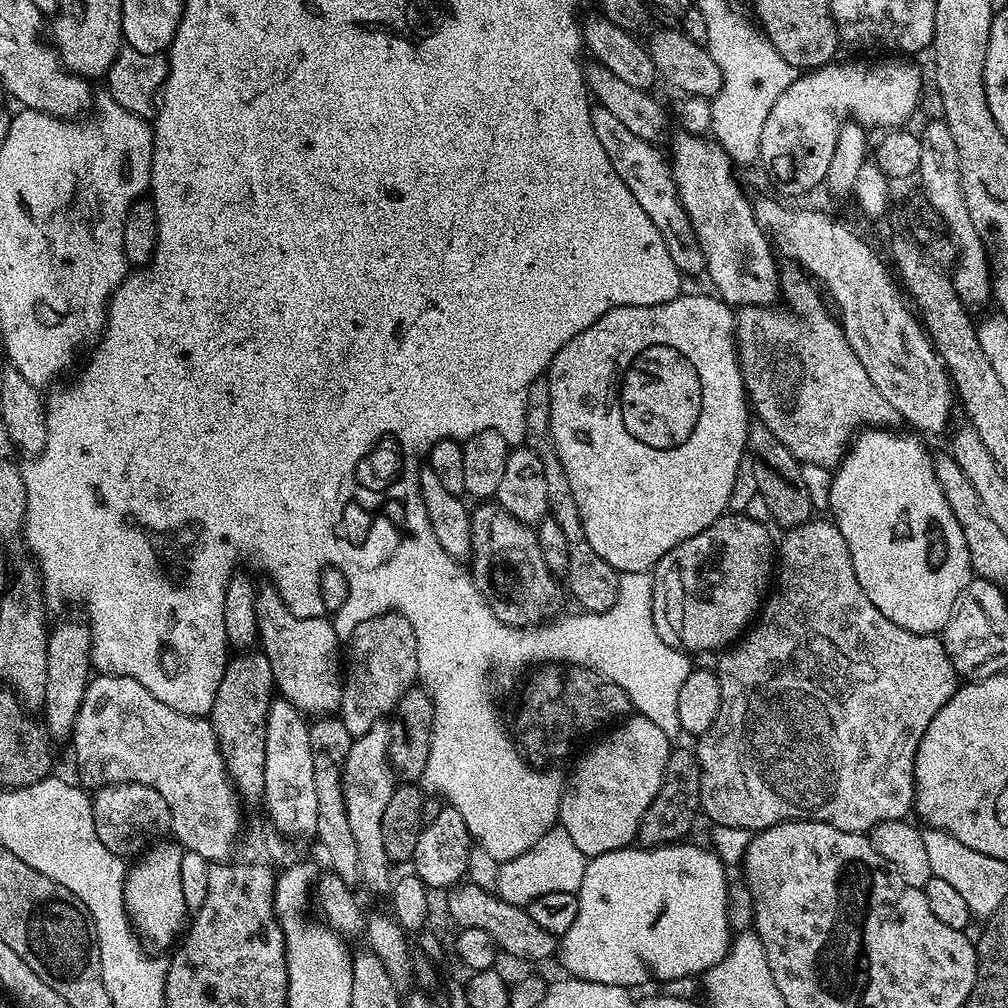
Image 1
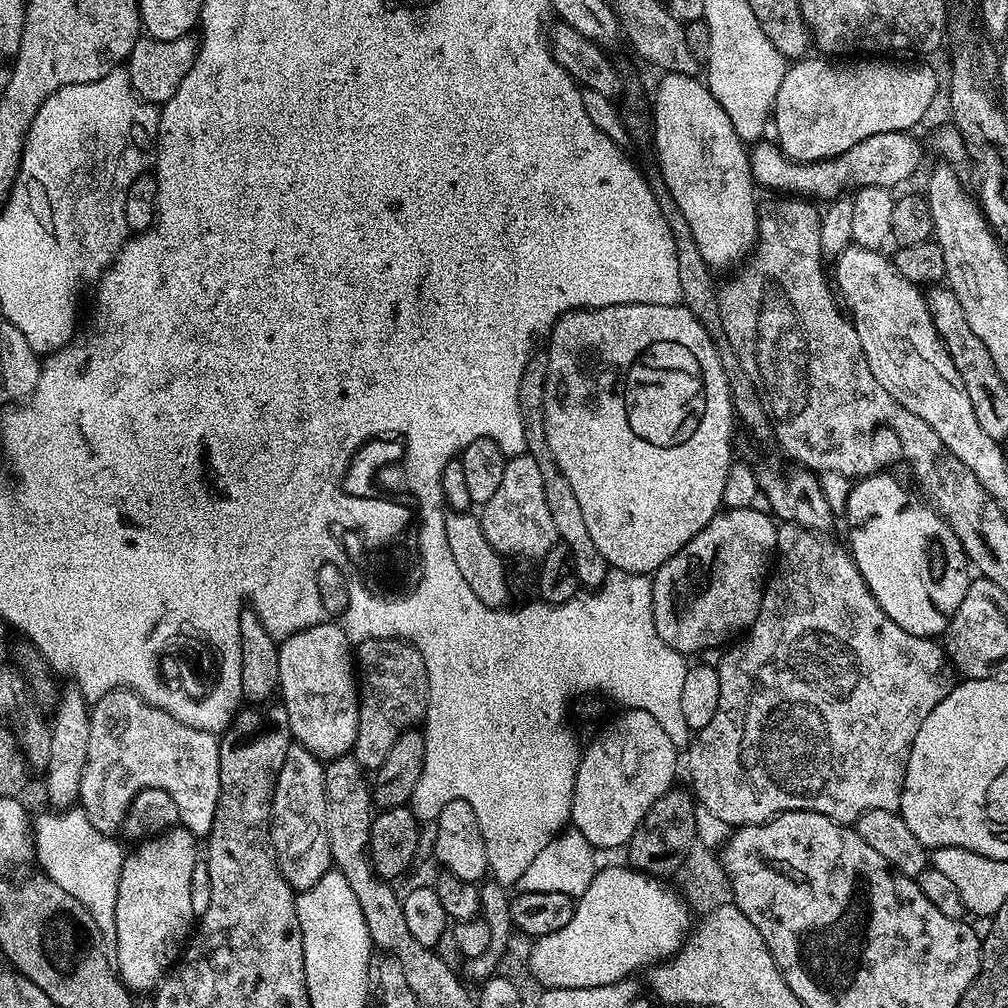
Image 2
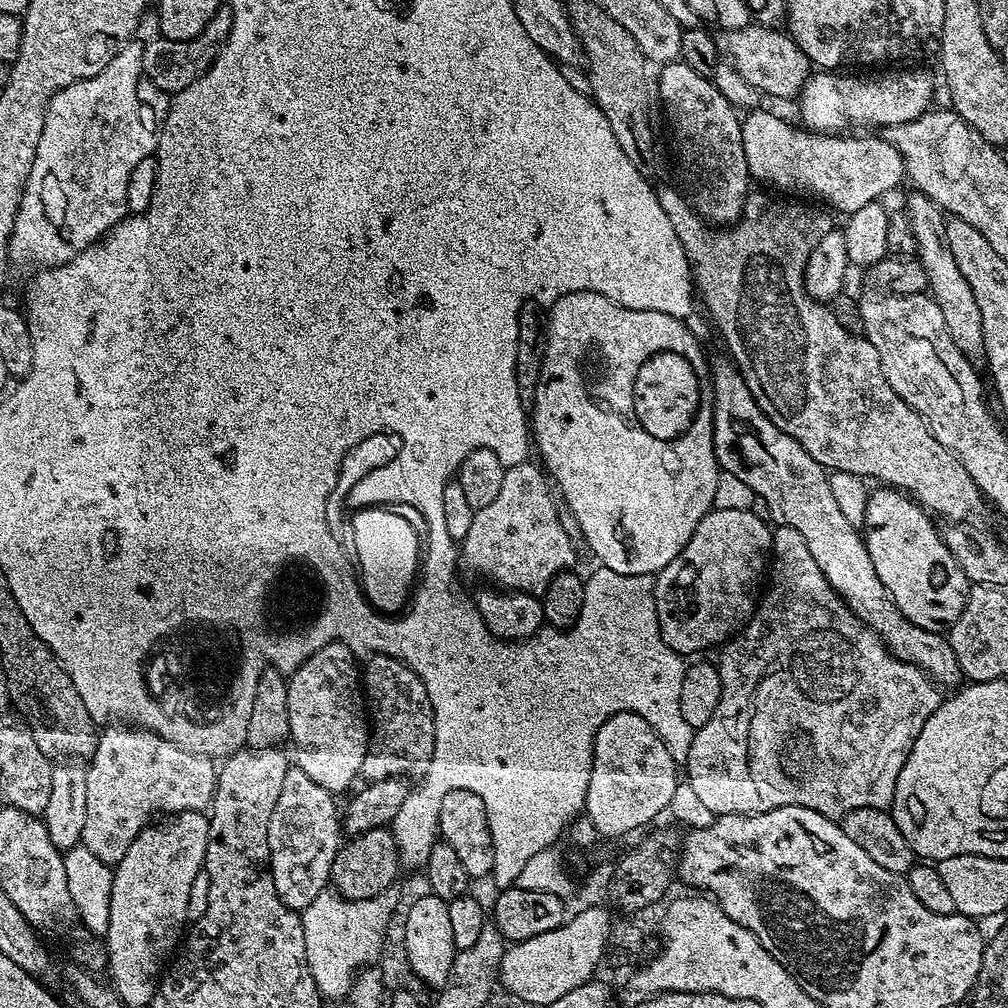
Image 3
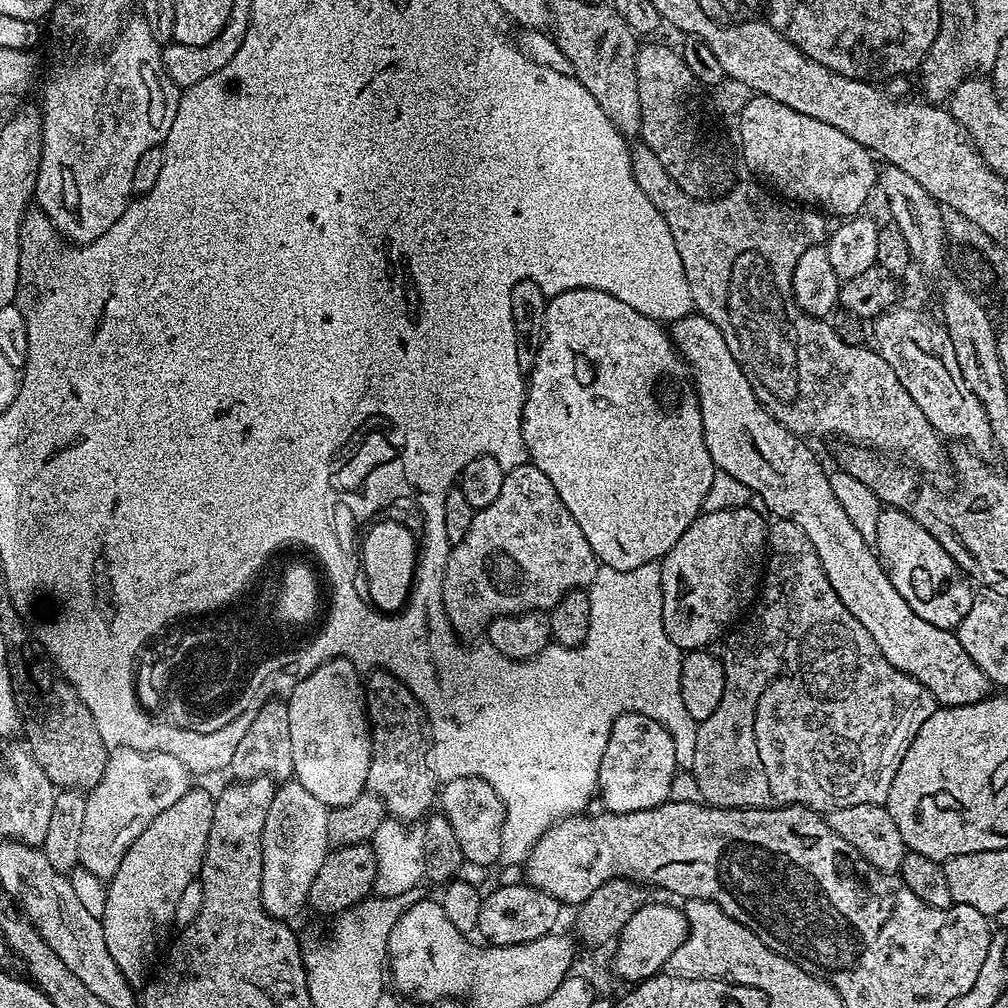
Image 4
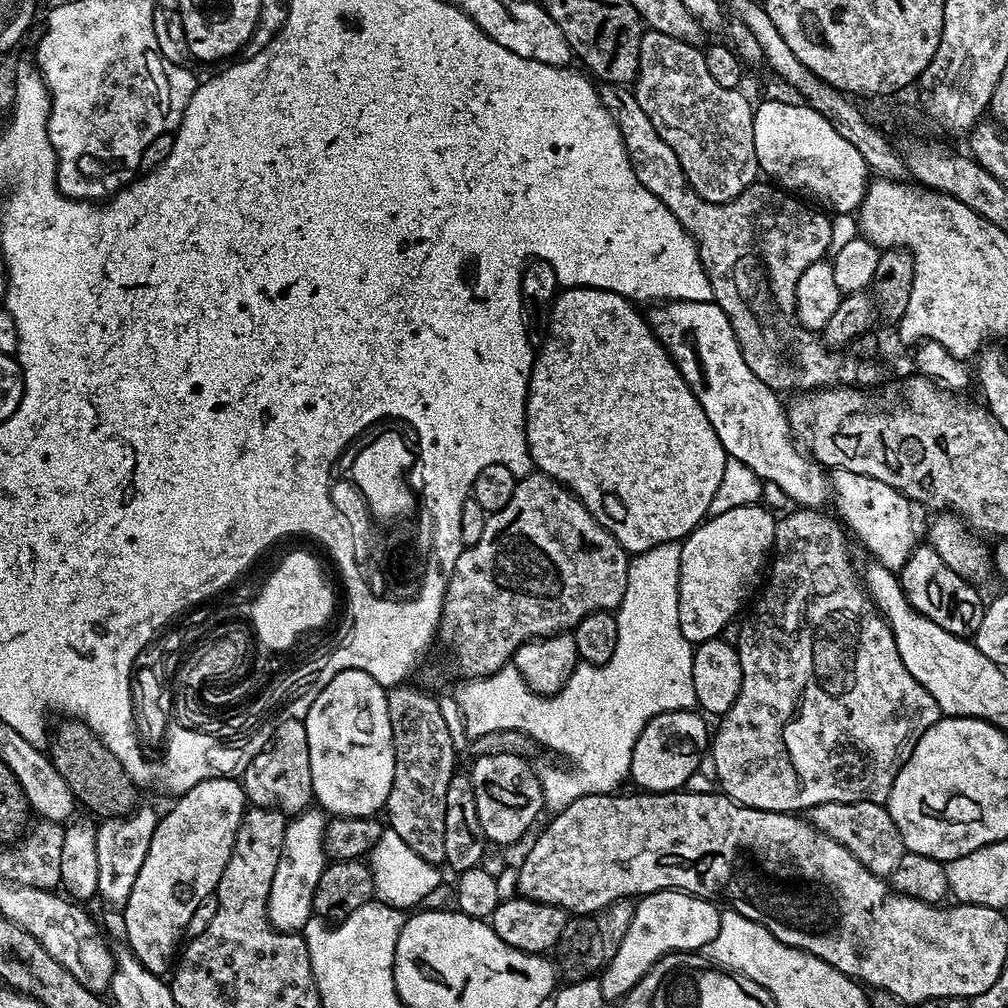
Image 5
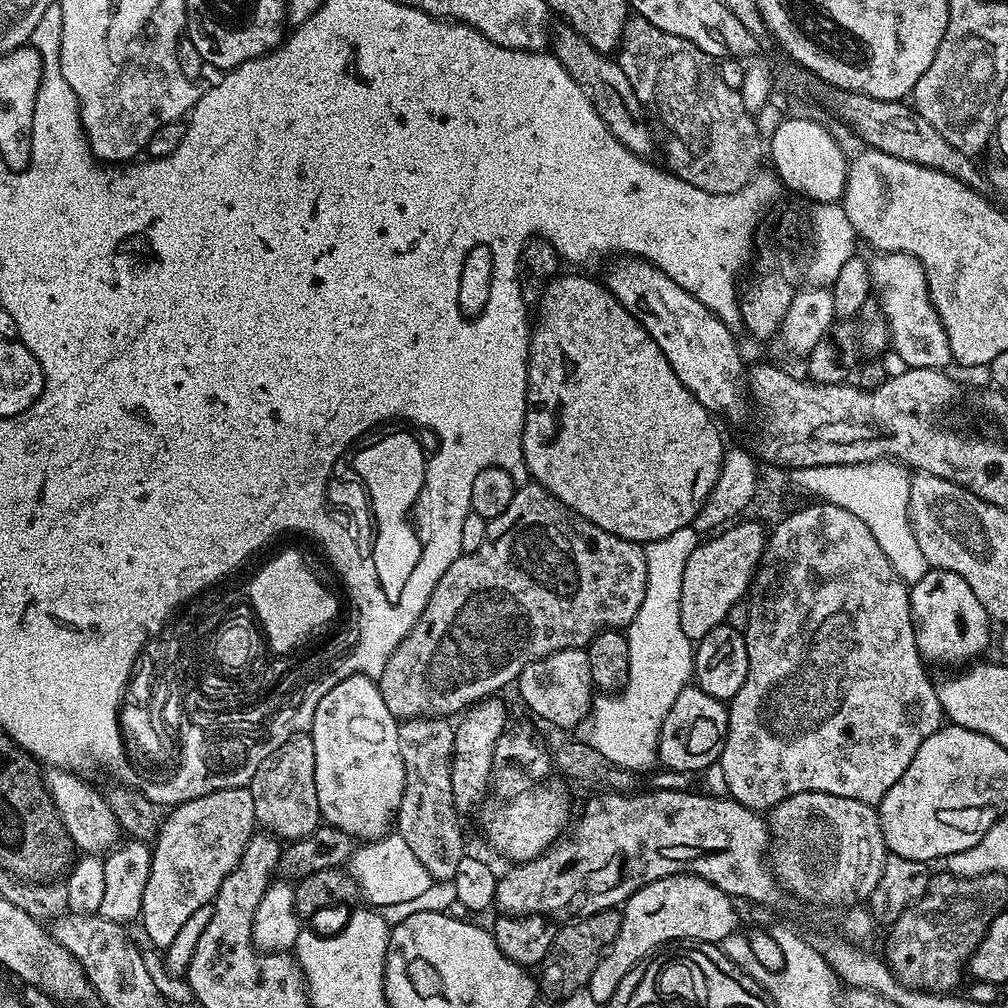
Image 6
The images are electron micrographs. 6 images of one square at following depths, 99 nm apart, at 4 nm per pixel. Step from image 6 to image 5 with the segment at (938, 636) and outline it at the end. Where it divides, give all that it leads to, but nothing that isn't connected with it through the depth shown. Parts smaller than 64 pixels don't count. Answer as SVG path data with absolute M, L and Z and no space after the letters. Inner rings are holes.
M932 547L913 548L912 556L906 562L904 571L899 573L898 579L908 603L923 616L930 618L930 622L942 626L942 630L955 636L975 637L976 631L982 626L985 601L980 601L979 594L972 589L975 587L969 581L963 580L954 570L950 570L950 566L946 566L946 562L938 558Z

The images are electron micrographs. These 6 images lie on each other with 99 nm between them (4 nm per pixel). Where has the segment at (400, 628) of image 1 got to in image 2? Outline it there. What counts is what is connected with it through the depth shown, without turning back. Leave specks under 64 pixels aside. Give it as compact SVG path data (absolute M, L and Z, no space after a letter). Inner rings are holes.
M364 638L354 652L354 667L358 673L360 709L358 734L352 747L361 768L375 770L386 762L390 746L402 733L415 729L428 709L426 663L422 654L407 640L395 638Z

